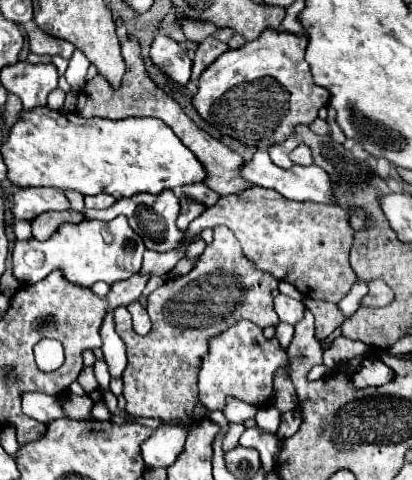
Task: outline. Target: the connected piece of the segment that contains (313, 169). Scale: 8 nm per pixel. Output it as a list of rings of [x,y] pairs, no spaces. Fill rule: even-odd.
[[[258,148],[258,152],[254,154],[254,158],[246,164],[242,164],[242,178],[248,180],[254,186],[262,186],[262,188],[272,188],[276,192],[280,192],[282,196],[290,198],[290,200],[302,200],[302,202],[316,202],[316,204],[330,204],[330,206],[340,206],[336,202],[334,192],[330,190],[330,176],[326,176],[326,172],[322,172],[322,168],[318,166],[292,166],[288,170],[278,168],[272,164],[266,148]]]

